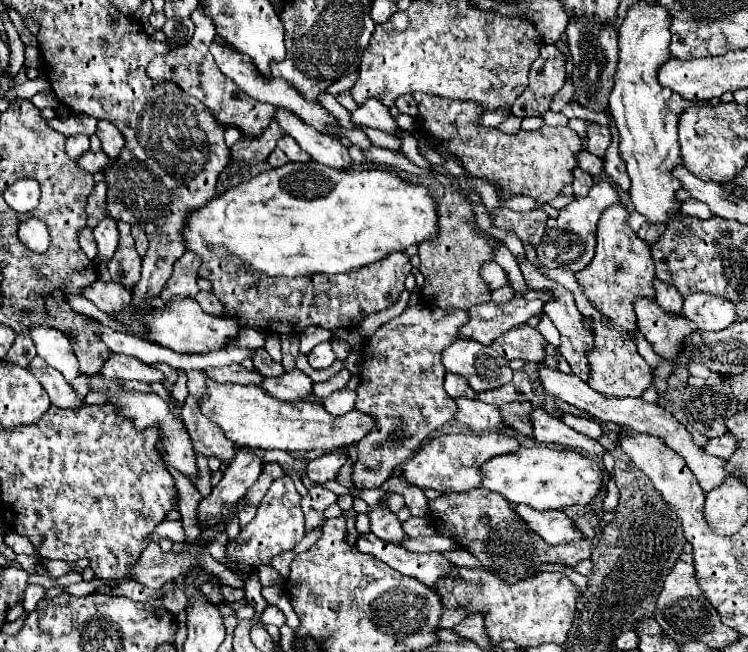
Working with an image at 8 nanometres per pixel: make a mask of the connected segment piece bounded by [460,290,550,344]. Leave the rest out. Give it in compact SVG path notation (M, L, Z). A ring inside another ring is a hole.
M516 292L506 304L486 302L470 308L470 322L460 328L460 336L474 338L482 344L492 344L502 332L526 324L530 316L542 314L542 304L550 300L550 292Z

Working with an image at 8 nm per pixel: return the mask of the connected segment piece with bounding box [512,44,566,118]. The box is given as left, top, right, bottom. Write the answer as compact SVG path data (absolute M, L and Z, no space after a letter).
M552 44L540 48L540 56L534 60L528 76L530 84L522 96L512 104L512 114L524 116L542 116L550 110L552 98L566 82L566 68L560 50Z

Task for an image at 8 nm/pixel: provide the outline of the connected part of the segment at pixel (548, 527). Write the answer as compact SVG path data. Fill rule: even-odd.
M510 504L510 506L548 544L562 544L562 542L570 542L570 540L576 540L576 538L584 538L572 526L572 520L562 510L534 510L526 504L524 506L522 504Z

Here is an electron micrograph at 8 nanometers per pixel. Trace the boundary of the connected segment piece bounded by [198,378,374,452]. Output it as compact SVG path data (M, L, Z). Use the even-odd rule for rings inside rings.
M210 378L206 380L206 394L200 398L198 406L208 420L214 420L214 424L224 430L228 440L246 448L278 448L286 452L316 448L336 450L342 446L352 446L374 426L374 418L370 414L352 410L346 416L330 416L322 404L308 400L274 400L274 396L266 396L266 392L254 384L218 384Z

